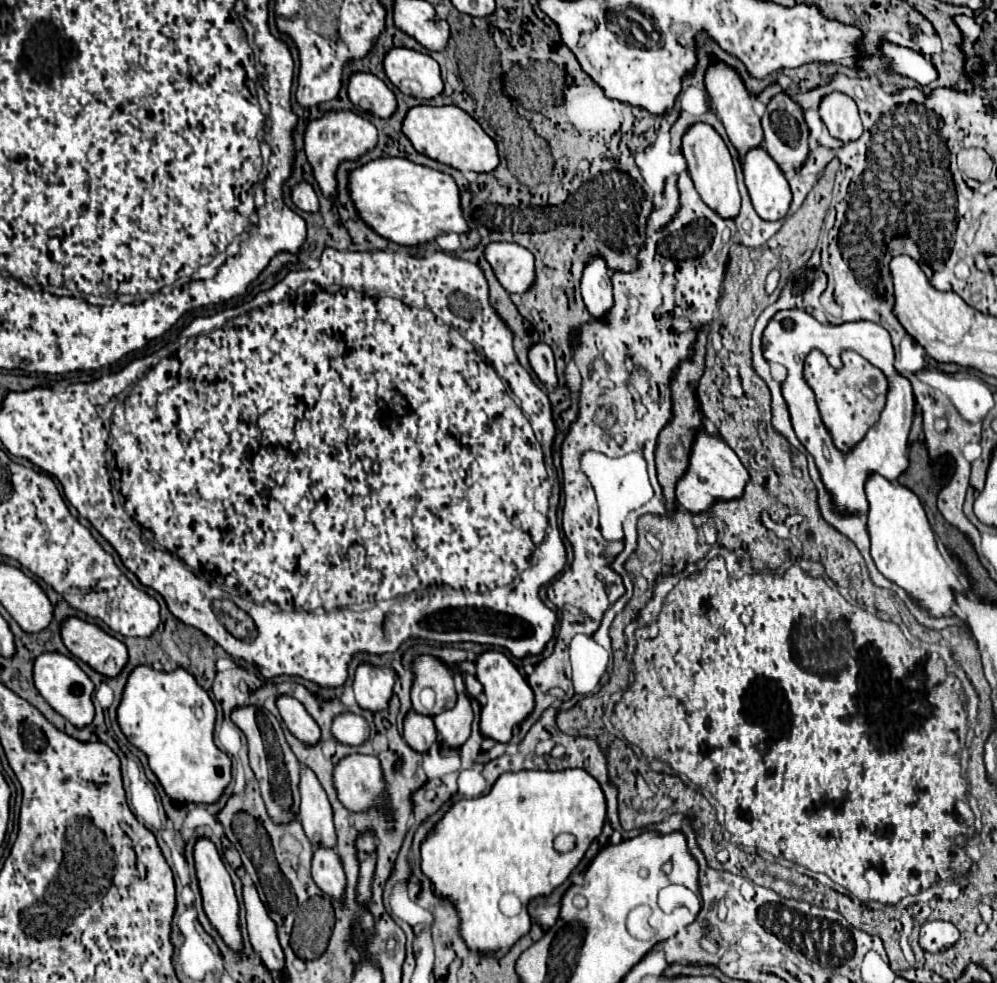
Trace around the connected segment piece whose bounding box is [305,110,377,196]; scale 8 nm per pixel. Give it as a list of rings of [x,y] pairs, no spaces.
[[[331,110],[321,118],[315,118],[305,128],[305,154],[309,164],[313,166],[313,174],[327,196],[335,196],[335,170],[343,160],[357,160],[361,154],[371,150],[377,144],[375,126],[363,116],[351,110]]]

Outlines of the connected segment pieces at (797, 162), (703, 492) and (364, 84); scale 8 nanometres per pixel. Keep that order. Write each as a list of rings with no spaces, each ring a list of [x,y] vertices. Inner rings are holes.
[[[777,94],[769,100],[767,104],[767,112],[761,116],[761,124],[763,124],[763,144],[765,144],[765,150],[771,154],[771,158],[781,166],[781,170],[787,174],[787,172],[793,172],[795,168],[803,166],[803,162],[807,160],[807,152],[809,152],[809,128],[803,120],[803,110],[785,94]]]
[[[699,428],[691,442],[689,466],[675,484],[675,496],[681,508],[689,512],[707,512],[715,500],[739,498],[743,494],[747,480],[749,474],[745,466],[739,462],[737,454],[725,444],[725,440],[721,436],[713,436],[707,430]]]
[[[353,72],[349,76],[347,94],[361,112],[371,112],[379,118],[389,118],[397,106],[395,94],[387,84],[369,72]]]

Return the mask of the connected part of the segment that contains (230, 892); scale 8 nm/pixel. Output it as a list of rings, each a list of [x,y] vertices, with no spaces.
[[[197,838],[195,848],[193,848],[193,858],[195,861],[196,877],[199,880],[199,888],[201,888],[201,896],[203,896],[203,910],[205,916],[209,918],[211,926],[217,930],[217,934],[223,938],[223,942],[235,950],[241,952],[243,950],[243,938],[241,938],[241,930],[239,930],[239,904],[237,904],[237,896],[229,878],[229,872],[215,848],[215,844],[209,838]]]

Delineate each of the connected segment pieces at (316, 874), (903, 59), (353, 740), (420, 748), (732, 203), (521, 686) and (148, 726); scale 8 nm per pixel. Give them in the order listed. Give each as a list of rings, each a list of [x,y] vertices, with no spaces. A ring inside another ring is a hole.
[[[315,848],[313,850],[313,880],[315,884],[327,892],[331,898],[343,898],[345,890],[345,872],[339,862],[339,856],[333,848]]]
[[[885,42],[883,52],[893,60],[893,68],[895,68],[897,74],[909,76],[923,86],[937,78],[933,64],[927,58],[923,58],[923,54],[919,54],[915,50],[901,48],[901,46],[895,46],[891,42]]]
[[[343,712],[339,716],[335,716],[333,720],[333,728],[331,728],[333,736],[341,742],[341,744],[363,744],[369,738],[369,724],[367,720],[363,720],[363,716],[353,714],[353,712]]]
[[[409,710],[403,718],[403,736],[407,744],[417,752],[427,752],[437,742],[437,732],[431,716],[419,716],[419,712]]]
[[[695,122],[683,134],[681,148],[683,148],[683,156],[687,160],[689,174],[693,178],[693,184],[695,184],[701,200],[707,206],[711,206],[721,218],[735,218],[739,214],[741,198],[739,198],[739,190],[737,190],[737,182],[735,182],[733,160],[731,160],[731,154],[727,150],[723,138],[707,122]]]
[[[487,650],[477,656],[475,660],[475,670],[477,670],[477,680],[483,684],[483,712],[481,712],[481,732],[483,736],[489,736],[497,742],[509,742],[511,738],[511,728],[521,724],[521,720],[533,710],[533,690],[523,678],[523,674],[517,670],[517,666],[497,650]]]
[[[135,666],[117,708],[117,722],[127,740],[147,754],[149,768],[173,802],[211,804],[229,784],[231,760],[213,742],[215,706],[187,670],[165,672],[153,666]]]

